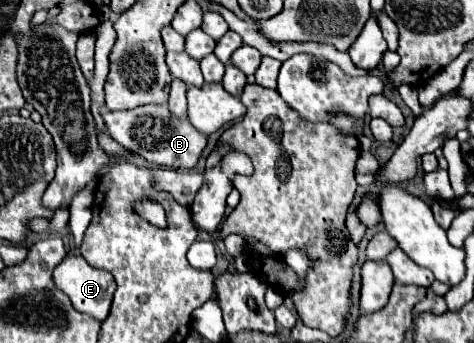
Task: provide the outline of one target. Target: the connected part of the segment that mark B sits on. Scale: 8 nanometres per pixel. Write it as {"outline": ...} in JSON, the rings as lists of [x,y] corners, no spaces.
{"outline":[[[144,105],[130,111],[102,111],[102,119],[112,139],[130,149],[132,153],[148,159],[150,163],[164,167],[184,167],[190,169],[198,163],[202,149],[206,147],[206,135],[198,133],[188,119],[174,117],[166,105]]]}

